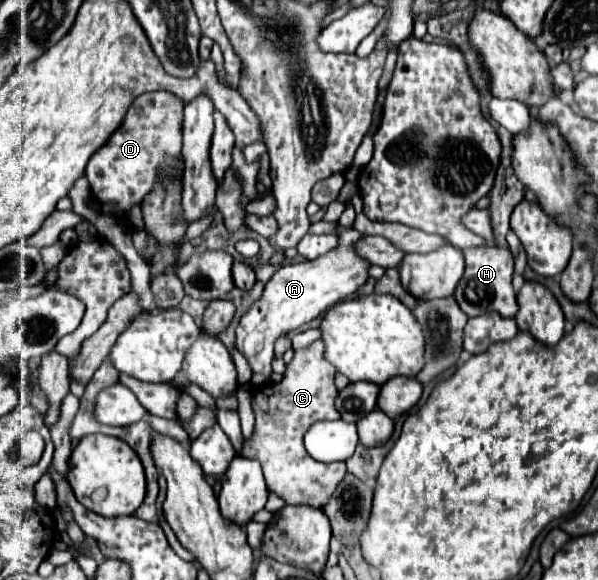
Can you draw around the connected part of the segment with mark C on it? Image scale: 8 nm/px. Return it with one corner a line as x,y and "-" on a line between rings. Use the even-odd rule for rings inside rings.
320,340
304,350
296,350
292,362
286,366
284,378
266,386
258,386
252,394
252,410
256,416
252,438
244,442
240,456
256,458
262,464
266,486
278,494
286,504
304,502
322,508
332,496
332,490
346,474
344,462
320,464
304,450
304,432
316,420
340,418
334,408
338,390
334,386
336,368
324,360
324,344

